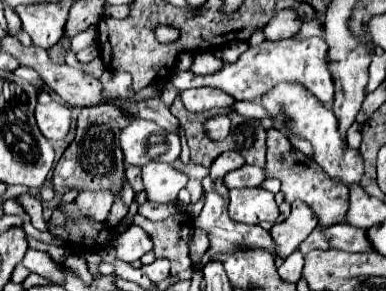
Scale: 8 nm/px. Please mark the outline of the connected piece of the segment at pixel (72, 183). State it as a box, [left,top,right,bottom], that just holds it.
[53,103,133,197]

